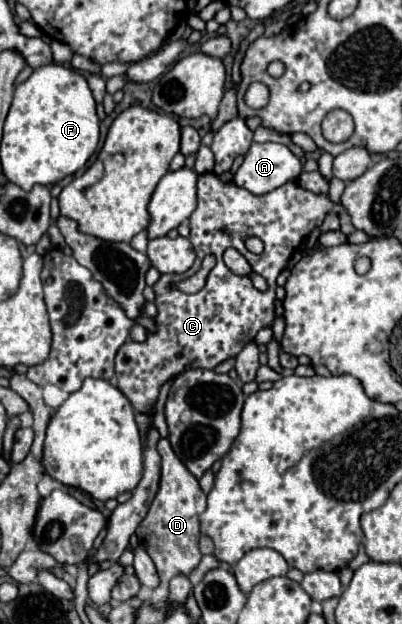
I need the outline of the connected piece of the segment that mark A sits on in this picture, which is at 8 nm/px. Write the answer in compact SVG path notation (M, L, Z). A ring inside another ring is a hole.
M252 142L242 166L234 174L234 184L260 196L274 188L296 180L302 172L302 162L284 144Z

